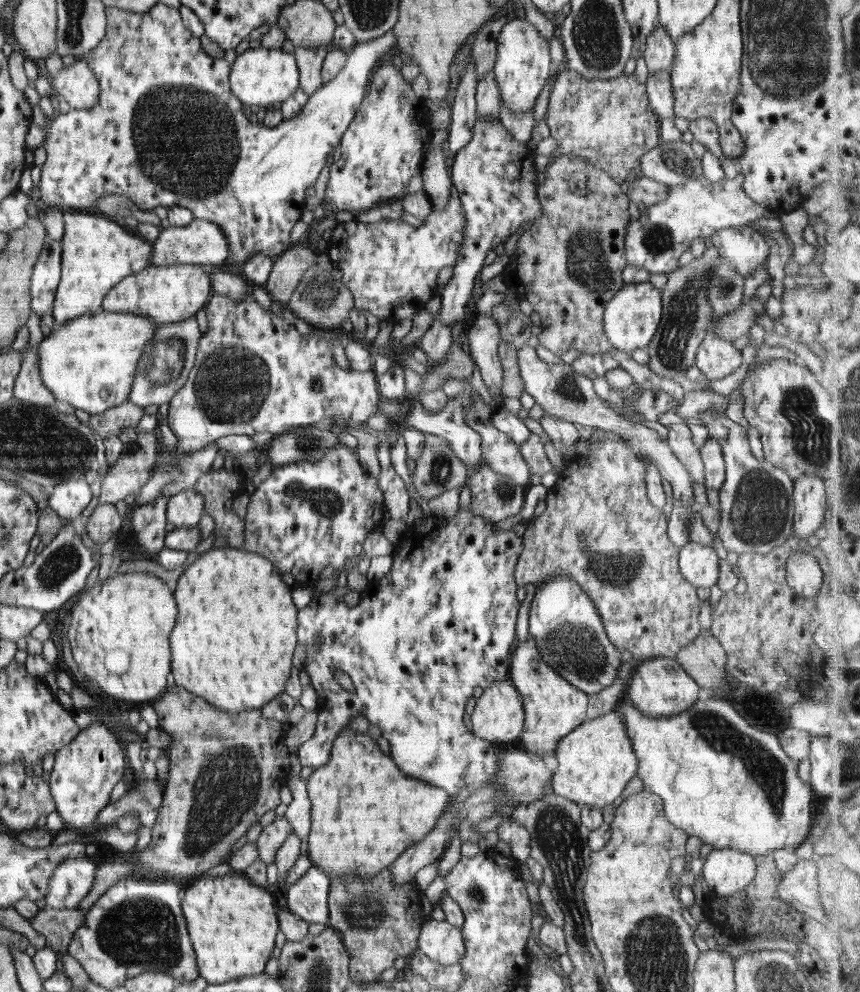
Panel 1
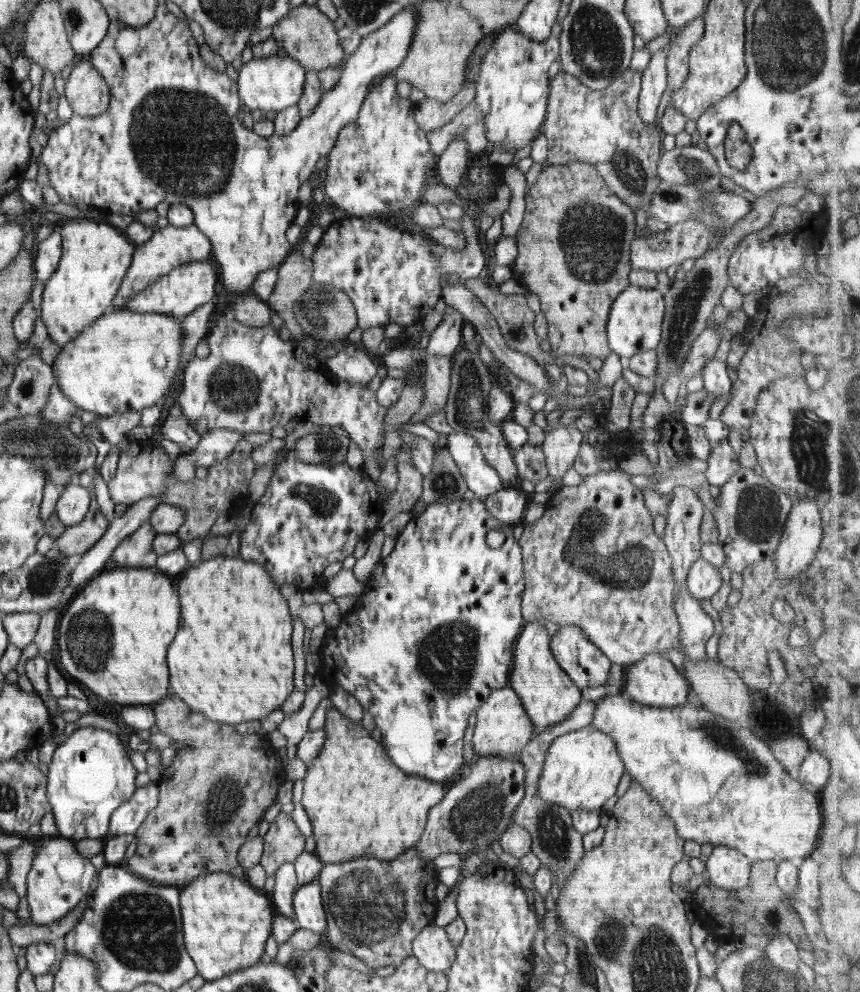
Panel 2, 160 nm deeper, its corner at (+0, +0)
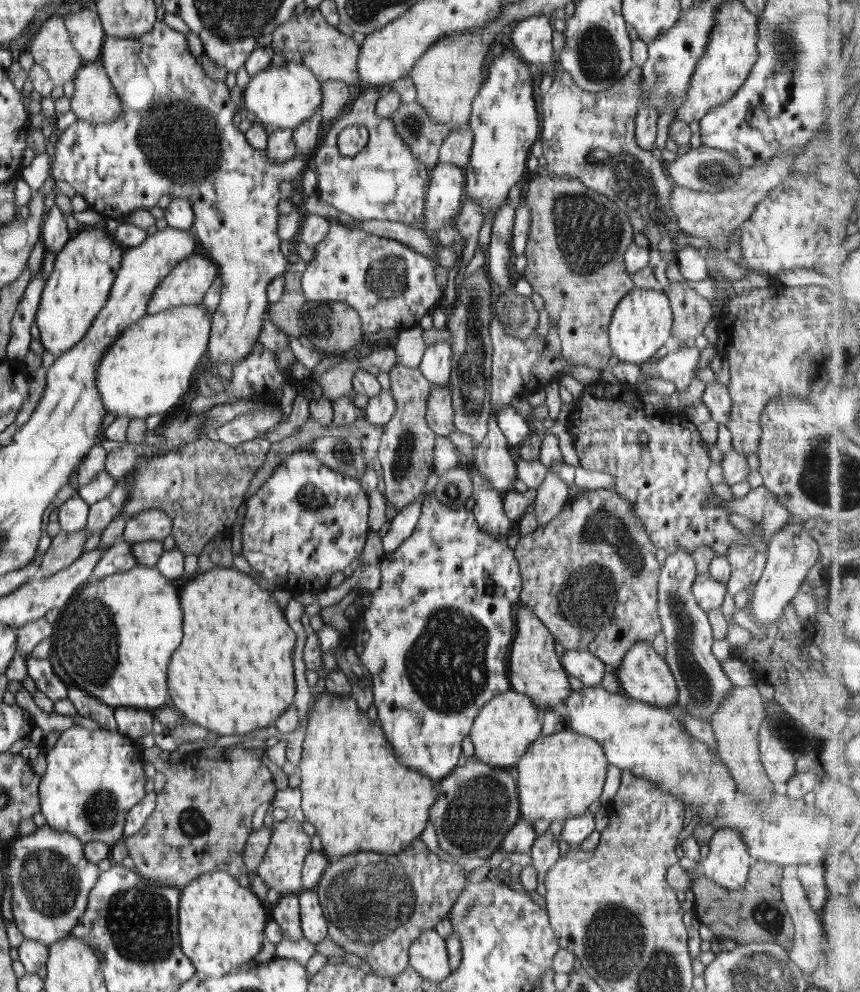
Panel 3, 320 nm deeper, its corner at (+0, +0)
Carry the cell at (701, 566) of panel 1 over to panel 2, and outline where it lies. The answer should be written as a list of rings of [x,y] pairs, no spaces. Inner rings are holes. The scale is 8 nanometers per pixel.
[[[697,558],[688,571],[686,584],[694,598],[707,600],[720,590],[723,581],[713,564],[703,558]]]

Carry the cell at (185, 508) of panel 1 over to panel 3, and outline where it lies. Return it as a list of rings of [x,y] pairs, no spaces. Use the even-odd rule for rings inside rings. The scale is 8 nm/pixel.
[[[149,509],[127,518],[122,539],[126,542],[164,540],[172,532],[172,519],[162,509]]]

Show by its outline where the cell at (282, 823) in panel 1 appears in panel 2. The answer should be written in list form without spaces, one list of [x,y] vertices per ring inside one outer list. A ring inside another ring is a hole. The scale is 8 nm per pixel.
[[[284,812],[269,824],[269,829],[263,836],[264,848],[260,864],[268,876],[274,876],[276,871],[287,862],[294,862],[304,851],[305,836],[296,826],[291,815]]]

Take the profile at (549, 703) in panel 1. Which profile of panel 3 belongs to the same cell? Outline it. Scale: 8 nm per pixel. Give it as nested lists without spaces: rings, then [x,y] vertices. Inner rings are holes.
[[[518,604],[514,613],[516,632],[508,658],[511,688],[515,692],[528,696],[543,716],[544,711],[562,706],[566,698],[572,694],[572,688],[568,684],[568,674],[561,660],[556,656],[553,634],[526,605]]]

